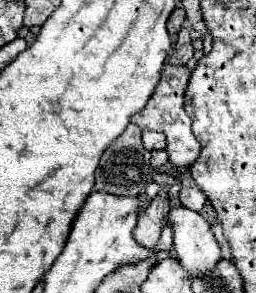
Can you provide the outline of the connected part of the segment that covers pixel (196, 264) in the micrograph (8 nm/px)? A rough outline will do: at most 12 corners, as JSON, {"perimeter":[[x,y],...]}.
{"perimeter":[[174,207],[174,255],[192,277],[212,273],[220,245],[196,211]]}

